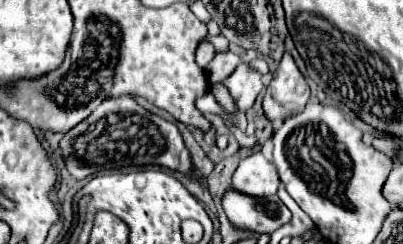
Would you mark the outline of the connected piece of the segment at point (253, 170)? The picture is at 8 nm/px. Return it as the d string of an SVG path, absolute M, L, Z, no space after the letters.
M261 152L243 158L231 180L233 190L249 196L271 196L277 192L277 186L277 170Z

